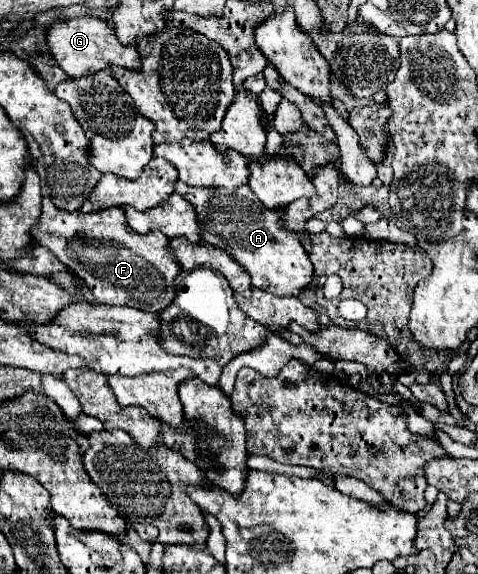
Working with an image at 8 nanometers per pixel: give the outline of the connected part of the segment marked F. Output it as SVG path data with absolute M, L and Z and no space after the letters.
M44 197L42 219L32 235L34 243L48 247L104 305L128 305L140 311L158 313L174 299L174 279L180 273L180 265L170 255L166 235L158 231L138 235L126 223L122 207L94 213L68 213L54 207L54 203Z

